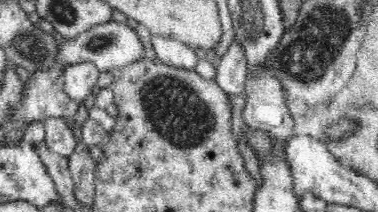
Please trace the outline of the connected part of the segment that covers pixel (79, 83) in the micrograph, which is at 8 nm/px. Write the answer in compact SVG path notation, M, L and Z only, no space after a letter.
M89 61L69 65L61 78L68 99L81 104L93 92L100 70Z

